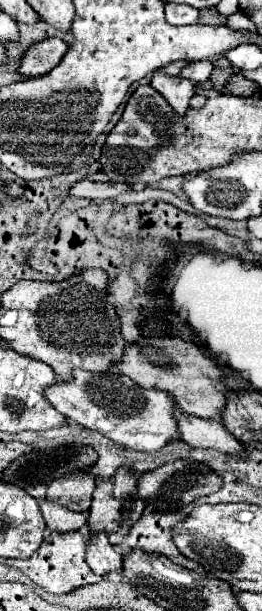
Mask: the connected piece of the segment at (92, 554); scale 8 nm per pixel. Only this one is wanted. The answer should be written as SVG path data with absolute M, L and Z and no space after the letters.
M105 533L91 535L85 549L85 561L97 575L107 575L111 571L121 571L121 555L115 553L113 545L105 537Z

